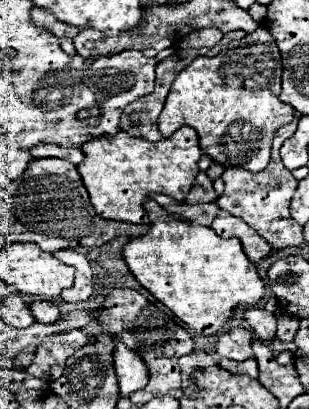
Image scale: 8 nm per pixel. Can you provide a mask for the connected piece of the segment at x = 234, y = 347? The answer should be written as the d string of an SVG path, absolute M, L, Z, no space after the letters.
M231 328L229 332L221 334L217 342L217 354L221 358L231 358L231 360L247 360L253 356L253 334L245 328Z

